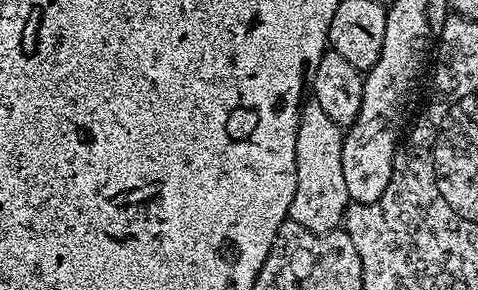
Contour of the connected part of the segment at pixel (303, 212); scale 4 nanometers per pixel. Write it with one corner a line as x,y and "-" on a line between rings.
311,97
300,106
297,125
297,193
293,193
290,219
314,235
336,230
344,222
349,200
343,168
344,128
337,125

